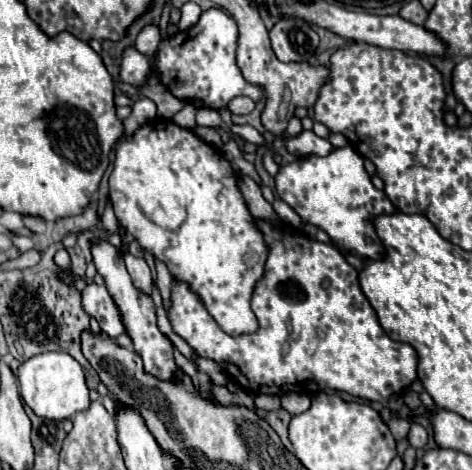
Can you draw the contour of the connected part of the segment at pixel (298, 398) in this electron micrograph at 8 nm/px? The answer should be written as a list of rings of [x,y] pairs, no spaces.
[[[291,392],[291,394],[283,394],[283,396],[281,396],[281,406],[283,406],[291,416],[297,416],[297,414],[307,412],[307,410],[311,408],[311,400],[309,400],[309,396],[305,396],[305,394],[295,394],[295,392]]]

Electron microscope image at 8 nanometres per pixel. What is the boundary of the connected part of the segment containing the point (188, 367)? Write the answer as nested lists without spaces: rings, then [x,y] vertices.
[[[172,344],[173,346],[173,352],[175,356],[175,362],[176,364],[181,367],[192,379],[192,382],[194,383],[194,386],[197,391],[200,390],[199,385],[199,373],[196,368],[196,366],[191,363],[189,360],[187,360],[178,350],[177,347]]]

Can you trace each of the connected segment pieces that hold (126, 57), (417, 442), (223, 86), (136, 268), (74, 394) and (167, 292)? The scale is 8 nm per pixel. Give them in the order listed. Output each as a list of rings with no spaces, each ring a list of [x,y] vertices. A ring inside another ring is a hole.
[[[129,48],[123,52],[123,64],[121,64],[121,82],[129,86],[137,86],[147,78],[149,72],[149,60],[141,56],[135,48]]]
[[[411,424],[411,432],[409,432],[409,444],[413,448],[425,448],[429,442],[429,434],[421,424]]]
[[[219,8],[201,14],[199,22],[185,32],[177,32],[159,44],[155,56],[155,72],[159,80],[177,96],[187,102],[201,100],[207,108],[219,110],[235,96],[249,96],[253,102],[263,98],[259,86],[249,84],[235,62],[237,46],[237,24]]]
[[[127,252],[127,254],[123,256],[123,260],[125,260],[125,266],[127,266],[129,274],[131,274],[133,284],[135,284],[141,292],[151,294],[151,290],[153,290],[153,280],[151,280],[151,270],[149,270],[145,258],[137,258],[137,256],[133,256],[133,254]]]
[[[67,352],[37,354],[19,366],[17,376],[19,376],[19,392],[23,400],[41,418],[67,420],[67,418],[73,418],[77,412],[83,412],[91,406],[83,368]]]
[[[155,260],[155,266],[157,266],[157,274],[159,274],[157,288],[159,288],[161,298],[163,298],[163,308],[165,308],[165,312],[169,312],[169,308],[171,308],[171,286],[173,286],[173,278],[171,278],[169,270],[163,266],[163,262],[157,262]]]

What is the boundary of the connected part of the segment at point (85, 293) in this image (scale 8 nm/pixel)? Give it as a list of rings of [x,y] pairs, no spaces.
[[[93,282],[87,284],[81,290],[81,304],[83,304],[83,310],[91,318],[95,318],[99,322],[101,330],[105,334],[109,334],[111,338],[117,338],[119,334],[125,332],[121,318],[119,318],[119,310],[105,286],[97,286]]]

